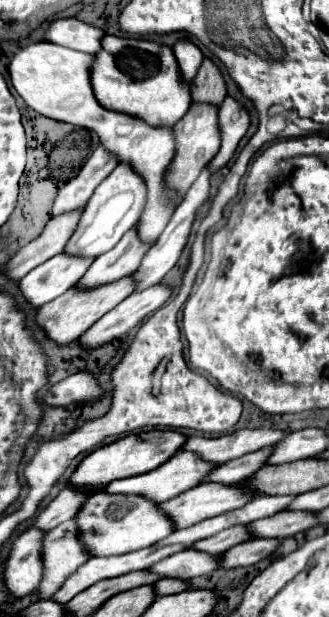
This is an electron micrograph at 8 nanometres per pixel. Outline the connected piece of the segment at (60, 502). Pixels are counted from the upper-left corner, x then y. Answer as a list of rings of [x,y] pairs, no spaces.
[[[63,488],[43,510],[39,510],[35,514],[31,526],[45,532],[45,530],[59,526],[65,520],[71,520],[75,516],[75,512],[81,508],[83,500],[91,494],[93,492],[77,492],[73,488]]]

